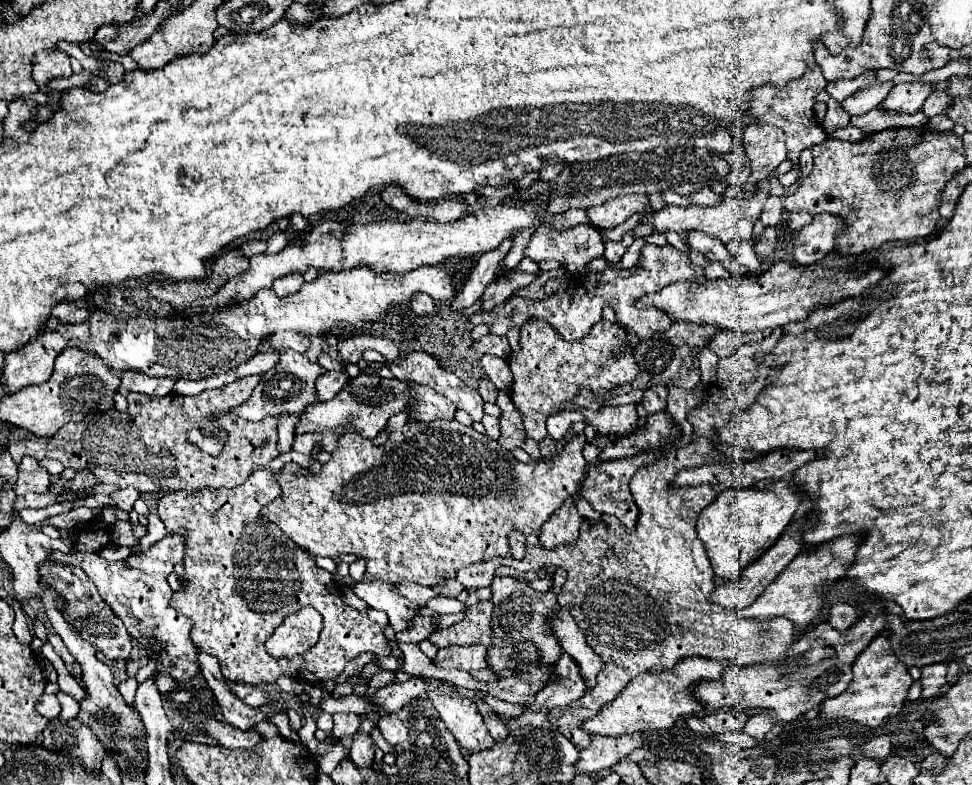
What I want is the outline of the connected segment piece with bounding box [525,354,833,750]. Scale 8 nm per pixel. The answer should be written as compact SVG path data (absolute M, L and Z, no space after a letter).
M731 354L729 358L719 360L717 382L709 388L705 406L691 410L691 422L697 432L697 442L687 444L685 448L677 448L675 452L671 452L671 450L663 452L657 462L639 468L635 472L635 476L631 478L629 486L631 486L635 504L639 506L639 520L633 530L625 528L615 516L601 516L601 520L583 520L581 530L579 530L579 540L569 546L559 546L555 550L545 550L543 546L535 546L535 548L527 546L525 558L533 560L533 562L545 562L543 566L561 566L567 570L567 582L557 596L559 606L573 616L579 630L585 634L587 644L603 660L603 668L597 674L595 686L589 688L581 696L581 700L571 702L569 706L557 706L548 715L549 721L557 727L559 732L565 734L565 738L577 750L587 748L591 742L591 738L587 734L583 734L581 724L597 715L605 702L613 700L619 694L619 690L623 690L625 684L629 684L629 680L633 680L641 672L669 670L685 656L705 656L705 658L715 658L715 660L729 660L739 666L773 664L773 666L781 666L789 672L791 670L795 672L803 666L811 666L811 664L817 664L817 662L833 656L833 648L825 646L825 642L821 638L817 638L811 642L809 650L801 656L803 662L785 660L783 656L789 652L789 648L797 640L807 636L815 628L815 624L811 624L805 632L797 632L795 624L785 616L771 618L769 622L757 620L757 618L733 618L733 610L711 602L711 594L717 588L717 584L715 584L715 574L713 574L713 568L705 554L703 542L697 536L695 520L697 520L699 512L713 502L713 498L717 496L717 490L713 490L711 486L705 486L705 484L689 486L689 488L671 486L671 480L677 474L675 468L723 466L724 463L720 462L723 451L716 448L717 444L711 445L710 442L713 438L713 430L717 426L723 426L725 422L729 422L729 418L737 418L737 414L741 414L741 410L745 410L747 406L751 406L751 402L755 402L757 394L769 382L769 372L771 372L771 368L761 366L753 358L747 358L741 354Z

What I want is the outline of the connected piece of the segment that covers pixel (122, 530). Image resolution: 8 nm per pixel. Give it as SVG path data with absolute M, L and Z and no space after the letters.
M118 520L110 535L110 540L117 546L139 547L139 538L134 536L129 521Z

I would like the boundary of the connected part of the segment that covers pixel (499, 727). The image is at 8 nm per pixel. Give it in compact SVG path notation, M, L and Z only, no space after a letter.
M477 698L477 700L473 700L475 704L477 705L477 708L480 712L480 714L485 715L483 718L485 718L485 724L487 724L487 728L489 728L489 732L491 732L491 736L495 738L495 740L503 740L505 736L507 736L507 726L503 724L503 720L499 720L499 716L495 716L493 714L493 710L481 700L481 698Z

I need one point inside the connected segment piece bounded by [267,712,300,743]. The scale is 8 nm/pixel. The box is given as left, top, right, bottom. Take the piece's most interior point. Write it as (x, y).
(281, 720)

